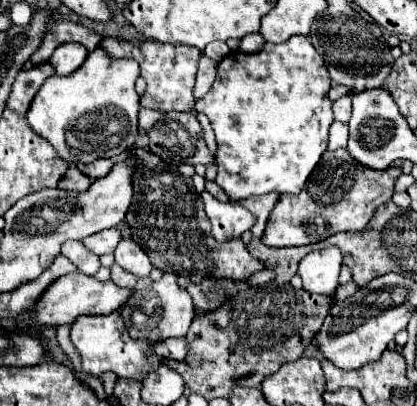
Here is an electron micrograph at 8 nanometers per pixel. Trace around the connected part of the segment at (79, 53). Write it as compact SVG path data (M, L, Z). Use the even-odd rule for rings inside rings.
M74 41L62 43L54 49L48 63L56 69L58 75L70 75L84 63L86 53L88 53L88 49L82 47L80 43L74 43Z

